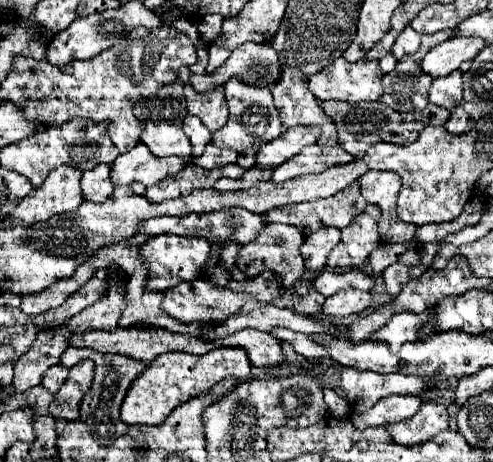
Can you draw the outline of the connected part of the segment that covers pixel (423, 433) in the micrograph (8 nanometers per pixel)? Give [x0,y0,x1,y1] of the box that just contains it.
[390,402,448,444]

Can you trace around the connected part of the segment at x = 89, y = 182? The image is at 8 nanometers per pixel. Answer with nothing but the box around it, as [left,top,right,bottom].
[80,164,114,202]

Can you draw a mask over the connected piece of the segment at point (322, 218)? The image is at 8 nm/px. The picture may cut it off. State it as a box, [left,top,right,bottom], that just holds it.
[266,188,368,234]

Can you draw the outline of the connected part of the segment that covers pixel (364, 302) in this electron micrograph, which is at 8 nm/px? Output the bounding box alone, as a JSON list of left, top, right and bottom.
[322,288,372,318]

